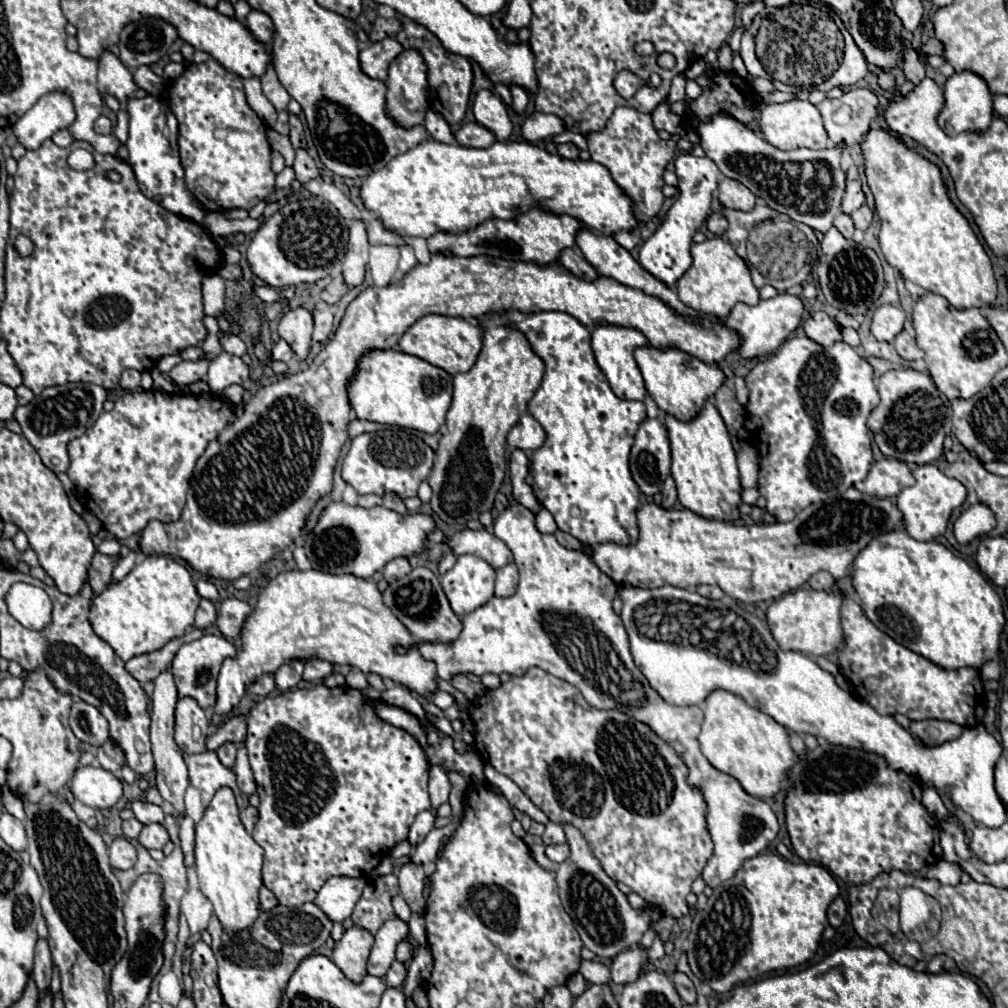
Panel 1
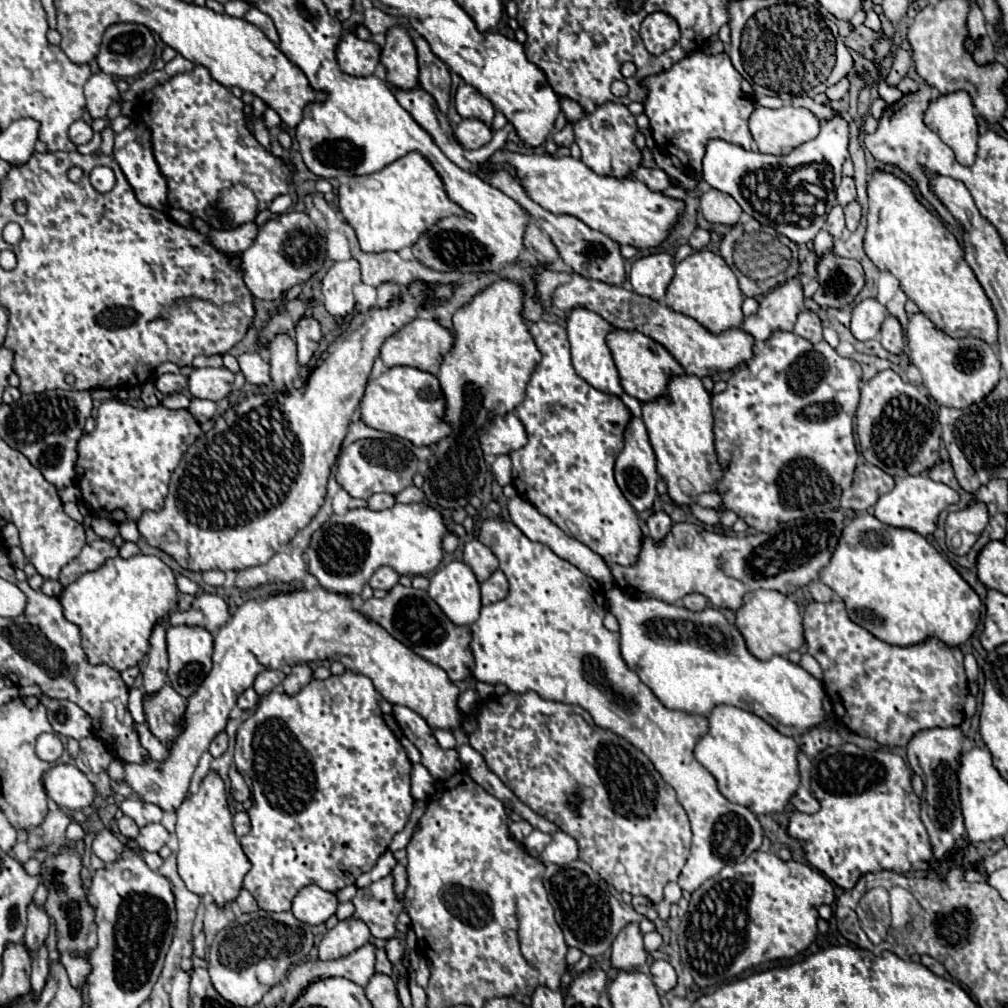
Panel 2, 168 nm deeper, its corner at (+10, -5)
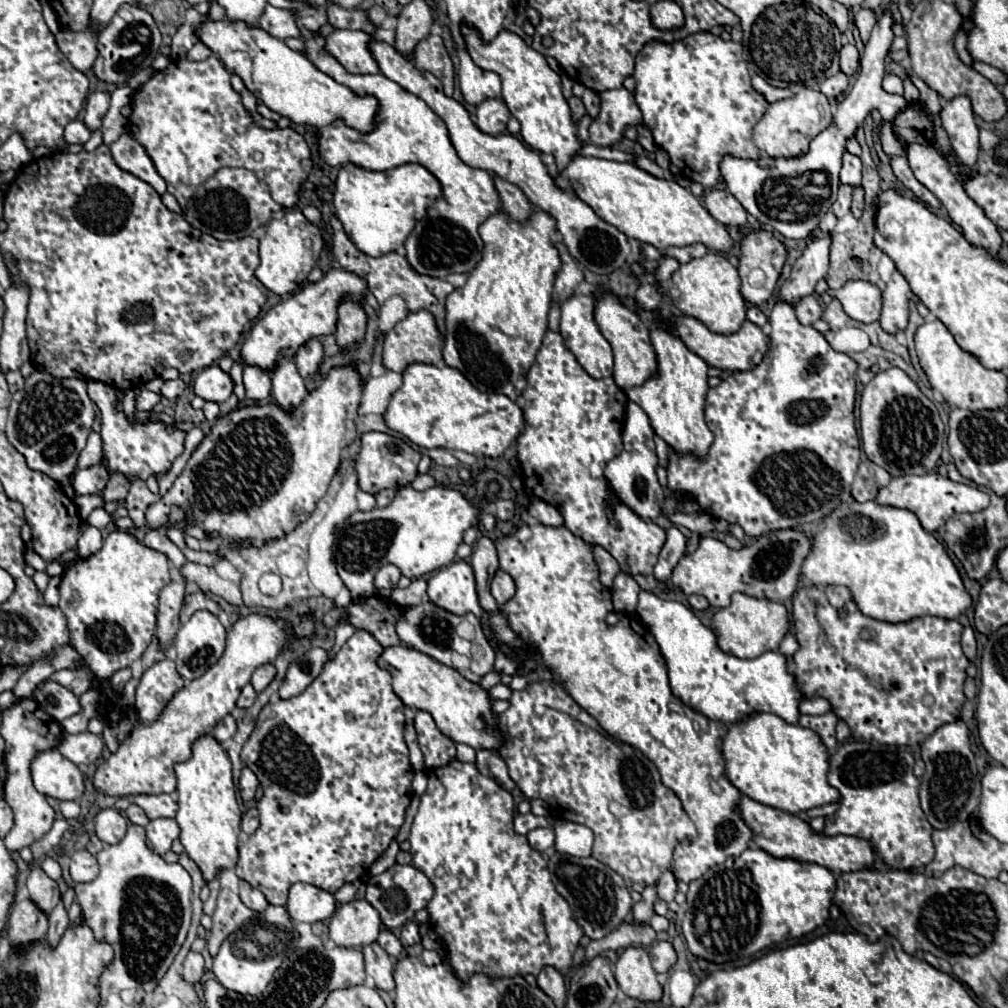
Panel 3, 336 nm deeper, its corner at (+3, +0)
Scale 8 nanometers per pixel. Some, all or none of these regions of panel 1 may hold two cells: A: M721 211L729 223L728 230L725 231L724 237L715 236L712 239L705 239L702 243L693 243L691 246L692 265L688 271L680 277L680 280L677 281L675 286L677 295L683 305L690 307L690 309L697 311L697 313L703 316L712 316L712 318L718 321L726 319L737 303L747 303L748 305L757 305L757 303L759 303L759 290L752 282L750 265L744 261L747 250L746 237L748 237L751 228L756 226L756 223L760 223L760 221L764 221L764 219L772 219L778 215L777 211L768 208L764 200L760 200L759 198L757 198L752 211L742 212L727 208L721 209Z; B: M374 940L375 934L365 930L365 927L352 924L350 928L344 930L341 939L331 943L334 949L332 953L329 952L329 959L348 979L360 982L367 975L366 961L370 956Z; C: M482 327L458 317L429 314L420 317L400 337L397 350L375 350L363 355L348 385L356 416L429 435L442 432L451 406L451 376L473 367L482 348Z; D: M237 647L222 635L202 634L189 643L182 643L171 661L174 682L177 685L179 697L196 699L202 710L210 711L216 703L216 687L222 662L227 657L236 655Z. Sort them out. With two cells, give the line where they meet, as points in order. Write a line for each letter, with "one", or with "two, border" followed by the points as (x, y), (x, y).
A: two, border (725, 236), (729, 244), (743, 260)
B: one
C: two, border (397, 349), (414, 354), (431, 364), (439, 366), (450, 376)
D: one

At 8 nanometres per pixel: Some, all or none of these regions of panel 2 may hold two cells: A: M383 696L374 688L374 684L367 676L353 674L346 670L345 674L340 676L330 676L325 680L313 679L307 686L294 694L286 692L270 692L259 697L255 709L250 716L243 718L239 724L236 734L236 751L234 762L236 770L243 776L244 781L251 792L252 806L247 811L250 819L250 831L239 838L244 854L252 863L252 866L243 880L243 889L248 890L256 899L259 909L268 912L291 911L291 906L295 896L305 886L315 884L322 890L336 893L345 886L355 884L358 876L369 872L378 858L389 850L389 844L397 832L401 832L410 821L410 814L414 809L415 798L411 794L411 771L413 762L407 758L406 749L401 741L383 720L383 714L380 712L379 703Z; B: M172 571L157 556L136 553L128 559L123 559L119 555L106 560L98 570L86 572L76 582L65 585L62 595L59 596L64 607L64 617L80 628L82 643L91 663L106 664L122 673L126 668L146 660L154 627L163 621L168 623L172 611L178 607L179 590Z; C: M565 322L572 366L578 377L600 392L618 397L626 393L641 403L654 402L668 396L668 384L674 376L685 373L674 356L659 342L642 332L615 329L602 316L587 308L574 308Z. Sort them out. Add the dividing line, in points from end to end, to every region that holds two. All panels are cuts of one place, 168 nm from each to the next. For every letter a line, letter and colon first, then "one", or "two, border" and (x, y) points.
A: one
B: one
C: two, border (615, 330), (606, 337), (606, 340), (619, 376), (621, 388), (625, 392)

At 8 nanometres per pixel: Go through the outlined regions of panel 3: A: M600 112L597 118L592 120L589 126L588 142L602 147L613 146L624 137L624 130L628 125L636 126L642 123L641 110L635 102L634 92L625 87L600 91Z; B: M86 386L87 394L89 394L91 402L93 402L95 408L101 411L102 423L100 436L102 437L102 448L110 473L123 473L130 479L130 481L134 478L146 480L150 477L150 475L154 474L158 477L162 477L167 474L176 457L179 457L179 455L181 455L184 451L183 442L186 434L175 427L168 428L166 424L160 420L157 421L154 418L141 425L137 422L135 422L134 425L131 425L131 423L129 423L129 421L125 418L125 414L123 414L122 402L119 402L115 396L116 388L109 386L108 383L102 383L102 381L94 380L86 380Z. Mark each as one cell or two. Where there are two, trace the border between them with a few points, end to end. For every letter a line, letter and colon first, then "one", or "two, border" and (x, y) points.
A: one
B: one

